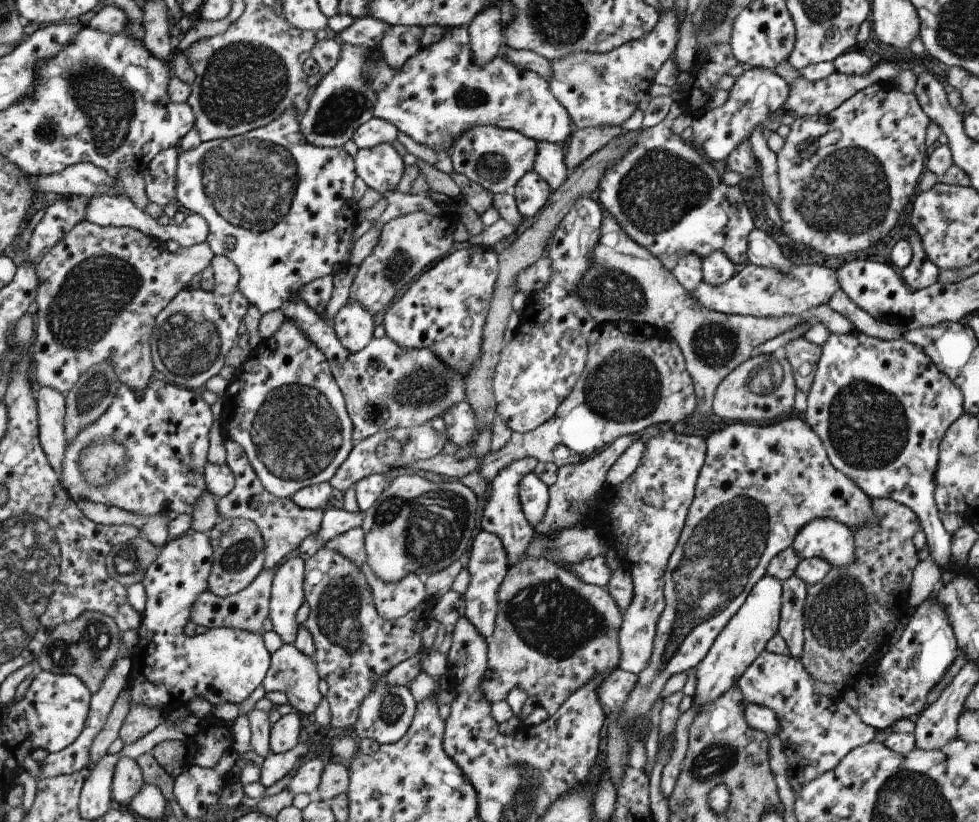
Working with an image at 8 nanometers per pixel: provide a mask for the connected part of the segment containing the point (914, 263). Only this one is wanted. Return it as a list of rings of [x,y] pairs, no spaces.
[[[910,230],[905,238],[911,246],[912,254],[909,264],[897,271],[901,280],[906,284],[909,290],[916,291],[937,281],[939,269],[932,261],[928,259],[921,244],[919,244],[919,236]]]

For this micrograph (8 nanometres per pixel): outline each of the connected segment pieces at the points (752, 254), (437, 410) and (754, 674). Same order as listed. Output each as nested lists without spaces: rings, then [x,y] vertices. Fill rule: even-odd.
[[[753,228],[745,240],[747,262],[781,272],[785,272],[791,266],[789,259],[781,253],[779,245],[763,231]]]
[[[290,298],[290,300],[291,302],[287,302],[282,307],[283,315],[286,320],[293,320],[293,324],[297,324],[297,328],[301,328],[303,336],[307,336],[309,342],[317,344],[317,348],[323,352],[331,374],[342,392],[345,408],[352,424],[351,440],[354,443],[381,431],[428,424],[429,420],[435,416],[441,417],[441,414],[447,408],[451,408],[453,404],[457,404],[461,400],[465,401],[463,375],[455,372],[453,368],[441,364],[439,358],[433,352],[429,352],[429,349],[418,348],[407,352],[405,349],[399,348],[397,344],[393,344],[386,336],[381,338],[372,336],[367,346],[364,346],[359,352],[347,352],[339,344],[333,327],[325,324],[313,308],[309,308],[301,298]]]
[[[763,649],[734,684],[746,703],[764,706],[775,714],[776,735],[793,777],[789,780],[793,794],[805,782],[833,770],[849,750],[873,740],[876,731],[863,724],[843,700],[816,694],[815,682],[798,659]]]

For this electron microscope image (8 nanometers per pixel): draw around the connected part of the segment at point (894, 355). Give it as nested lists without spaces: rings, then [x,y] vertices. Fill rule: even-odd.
[[[853,331],[849,334],[843,334],[843,336],[835,336],[830,334],[827,340],[821,345],[821,356],[816,364],[815,376],[813,382],[809,387],[807,394],[807,406],[802,414],[801,418],[805,424],[809,426],[821,440],[823,448],[825,448],[826,459],[831,463],[831,466],[842,472],[850,481],[853,481],[861,492],[864,492],[869,498],[887,498],[906,506],[913,512],[917,522],[919,522],[919,528],[925,536],[925,542],[927,548],[929,548],[930,559],[943,571],[952,566],[950,534],[945,532],[942,522],[940,520],[941,514],[936,508],[936,504],[933,498],[934,491],[934,478],[935,470],[937,470],[937,461],[939,460],[939,444],[941,444],[941,438],[945,436],[945,430],[961,416],[963,413],[963,398],[959,391],[959,388],[945,376],[942,372],[937,370],[932,360],[925,356],[925,352],[917,346],[913,346],[910,342],[903,338],[895,340],[879,340],[867,336],[865,333],[859,333]]]

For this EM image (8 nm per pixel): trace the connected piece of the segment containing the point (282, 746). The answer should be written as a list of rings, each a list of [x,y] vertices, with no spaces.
[[[294,712],[281,715],[280,718],[271,726],[268,736],[268,747],[271,753],[282,753],[291,750],[298,743],[299,714]]]

